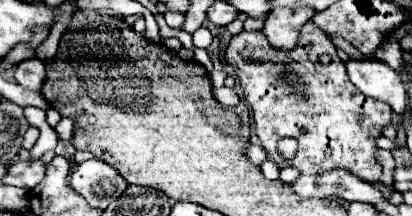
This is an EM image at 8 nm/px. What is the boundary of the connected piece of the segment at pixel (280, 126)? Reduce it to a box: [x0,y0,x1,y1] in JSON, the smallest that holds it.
[226,21,394,199]

